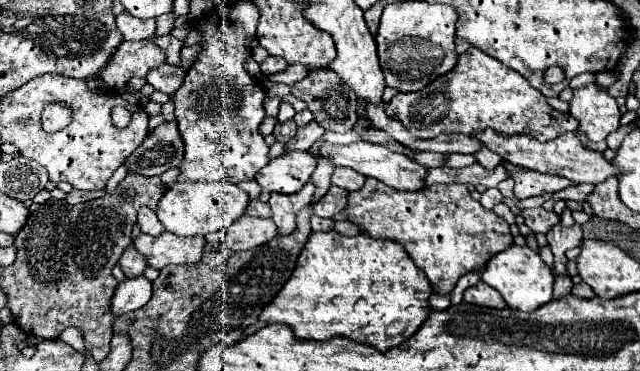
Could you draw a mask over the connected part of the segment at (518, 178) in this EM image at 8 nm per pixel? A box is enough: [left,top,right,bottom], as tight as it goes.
[504,163,576,200]

